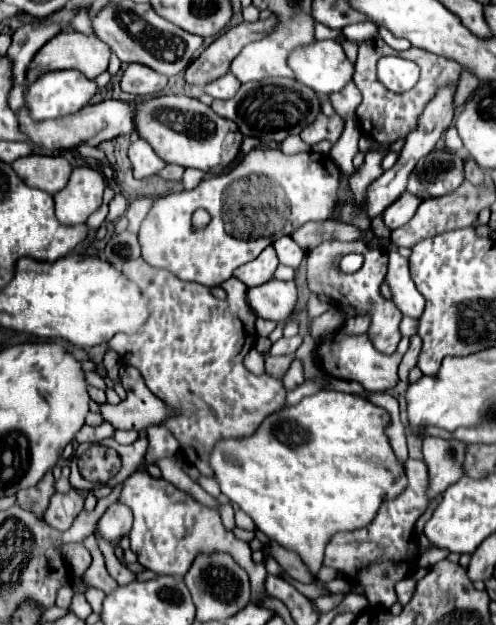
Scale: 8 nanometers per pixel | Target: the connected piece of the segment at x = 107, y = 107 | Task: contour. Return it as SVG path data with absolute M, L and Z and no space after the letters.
M102 101L96 105L86 105L78 113L64 115L58 119L46 119L46 121L34 121L30 117L30 111L22 107L18 111L18 125L22 133L38 147L44 149L74 149L80 143L86 145L100 145L102 141L110 141L118 135L134 135L134 105L126 101Z

